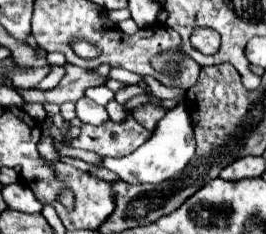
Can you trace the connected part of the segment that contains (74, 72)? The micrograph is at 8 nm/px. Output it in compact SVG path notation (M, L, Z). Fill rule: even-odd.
M66 65L66 75L62 77L62 81L50 89L50 91L42 91L42 89L20 89L20 93L26 97L26 103L68 103L68 101L78 101L80 97L84 97L84 89L88 87L96 87L96 85L104 85L108 77L98 77L94 73L88 73L80 67L74 65Z

